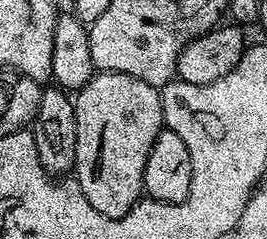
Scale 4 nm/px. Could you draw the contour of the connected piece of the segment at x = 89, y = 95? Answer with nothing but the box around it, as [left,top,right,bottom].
[73,72,165,218]

